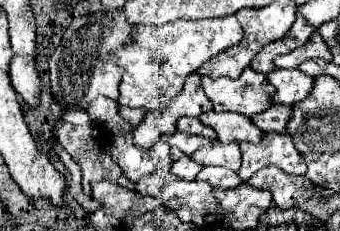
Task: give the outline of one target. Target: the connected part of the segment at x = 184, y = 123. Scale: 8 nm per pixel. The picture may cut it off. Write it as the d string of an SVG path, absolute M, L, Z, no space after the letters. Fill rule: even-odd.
M187 116L185 118L179 118L177 120L177 130L185 132L185 134L201 134L201 136L205 136L209 140L217 140L217 132L213 128L203 126L199 122L199 118L187 118Z

